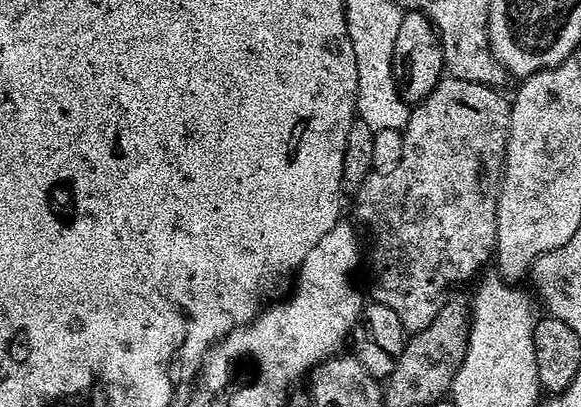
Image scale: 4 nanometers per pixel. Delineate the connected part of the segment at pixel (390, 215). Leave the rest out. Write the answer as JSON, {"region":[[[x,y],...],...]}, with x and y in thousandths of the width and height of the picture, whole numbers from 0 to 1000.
{"region":[[[764,187],[745,216],[745,226],[731,248],[707,260],[707,283],[701,297],[699,319],[692,322],[694,361],[690,364],[690,393],[683,413],[668,428],[647,428],[640,423],[618,464],[609,469],[611,536],[609,543],[632,563],[639,582],[639,725],[644,740],[663,747],[663,757],[676,757],[683,767],[683,786],[690,786],[695,813],[713,816],[730,811],[759,767],[759,757],[769,742],[776,713],[788,693],[804,693],[836,644],[847,641],[855,590],[855,491],[859,489],[859,452],[866,445],[866,396],[873,381],[873,337],[876,334],[876,305],[880,302],[881,243],[873,241],[850,211],[821,206],[814,197],[793,197]]]}

